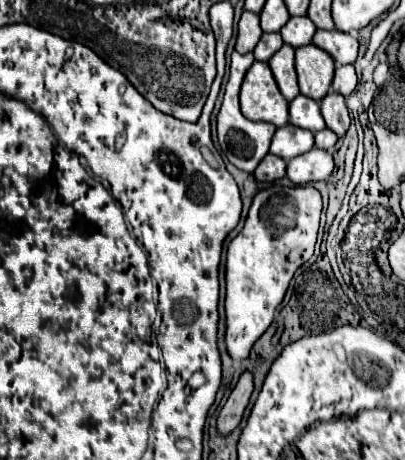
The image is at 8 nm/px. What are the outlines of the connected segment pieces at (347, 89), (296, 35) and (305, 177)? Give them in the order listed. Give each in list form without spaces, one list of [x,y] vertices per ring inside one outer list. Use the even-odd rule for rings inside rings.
[[[349,64],[349,66],[337,66],[335,68],[335,78],[333,78],[333,92],[337,94],[343,94],[343,96],[349,96],[357,86],[357,76],[355,76],[355,68]]]
[[[307,16],[301,18],[291,18],[283,28],[281,28],[281,38],[285,44],[293,46],[293,48],[301,48],[311,44],[311,38],[315,34],[313,24],[309,24]]]
[[[313,148],[287,162],[287,178],[293,184],[327,180],[331,172],[333,172],[333,156],[329,152],[321,152],[319,148]]]

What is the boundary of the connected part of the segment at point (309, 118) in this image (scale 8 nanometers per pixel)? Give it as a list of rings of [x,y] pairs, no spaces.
[[[301,94],[289,104],[289,122],[297,128],[305,128],[311,132],[319,132],[321,128],[325,128],[323,116],[319,112],[319,102],[309,100]]]

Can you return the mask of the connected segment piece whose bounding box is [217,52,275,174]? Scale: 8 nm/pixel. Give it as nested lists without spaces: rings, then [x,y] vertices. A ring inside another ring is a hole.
[[[239,52],[231,54],[229,82],[227,82],[227,88],[225,88],[221,110],[217,114],[217,138],[219,138],[221,150],[223,150],[223,154],[227,156],[227,160],[233,166],[237,166],[239,170],[243,170],[247,174],[251,174],[257,168],[257,164],[263,160],[263,156],[269,152],[269,144],[271,144],[271,138],[273,138],[273,132],[275,132],[275,128],[271,124],[251,122],[239,110],[239,88],[241,88],[241,80],[243,80],[245,72],[249,70],[249,66],[253,62],[255,62],[253,54],[249,54],[249,56],[239,56]]]

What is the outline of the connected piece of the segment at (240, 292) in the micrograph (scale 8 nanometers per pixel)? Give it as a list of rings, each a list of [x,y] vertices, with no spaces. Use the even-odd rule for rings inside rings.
[[[269,186],[269,188],[261,190],[253,198],[253,204],[249,208],[249,214],[247,214],[243,230],[231,240],[231,244],[227,248],[227,264],[225,264],[225,346],[227,346],[227,352],[229,352],[229,356],[233,360],[245,360],[249,356],[253,344],[271,326],[271,322],[275,318],[275,310],[281,304],[281,300],[285,296],[285,290],[287,290],[287,286],[289,286],[295,270],[313,256],[313,248],[315,248],[315,240],[317,240],[317,230],[319,230],[319,218],[321,218],[321,194],[313,186],[289,186],[289,188],[285,188],[285,186]]]

